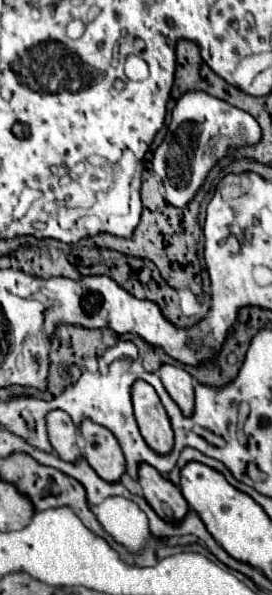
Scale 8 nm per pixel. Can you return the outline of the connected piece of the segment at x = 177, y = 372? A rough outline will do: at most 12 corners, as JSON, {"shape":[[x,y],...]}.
{"shape":[[174,365],[158,377],[184,417],[194,413],[194,381]]}

